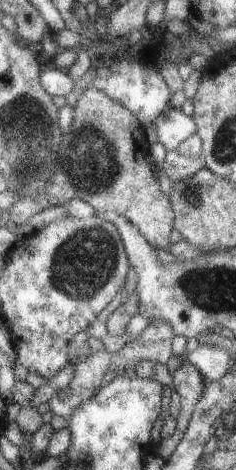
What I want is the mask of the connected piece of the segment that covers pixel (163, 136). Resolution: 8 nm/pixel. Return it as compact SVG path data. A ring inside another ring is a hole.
M172 108L153 117L152 122L156 124L158 141L167 150L176 150L180 143L196 135L198 131L194 116L186 115L180 108Z

